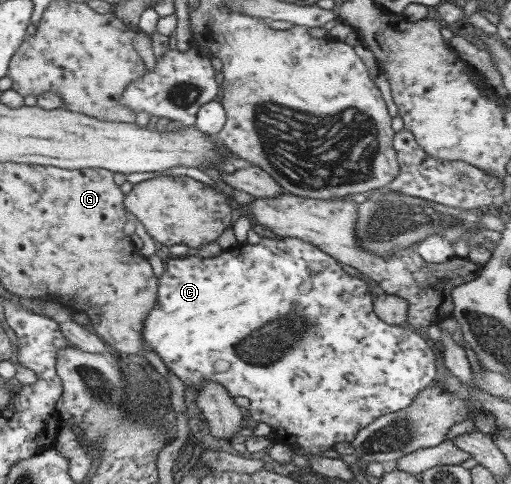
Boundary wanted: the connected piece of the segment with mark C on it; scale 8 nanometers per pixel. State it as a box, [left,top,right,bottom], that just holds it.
[144,237,435,468]

